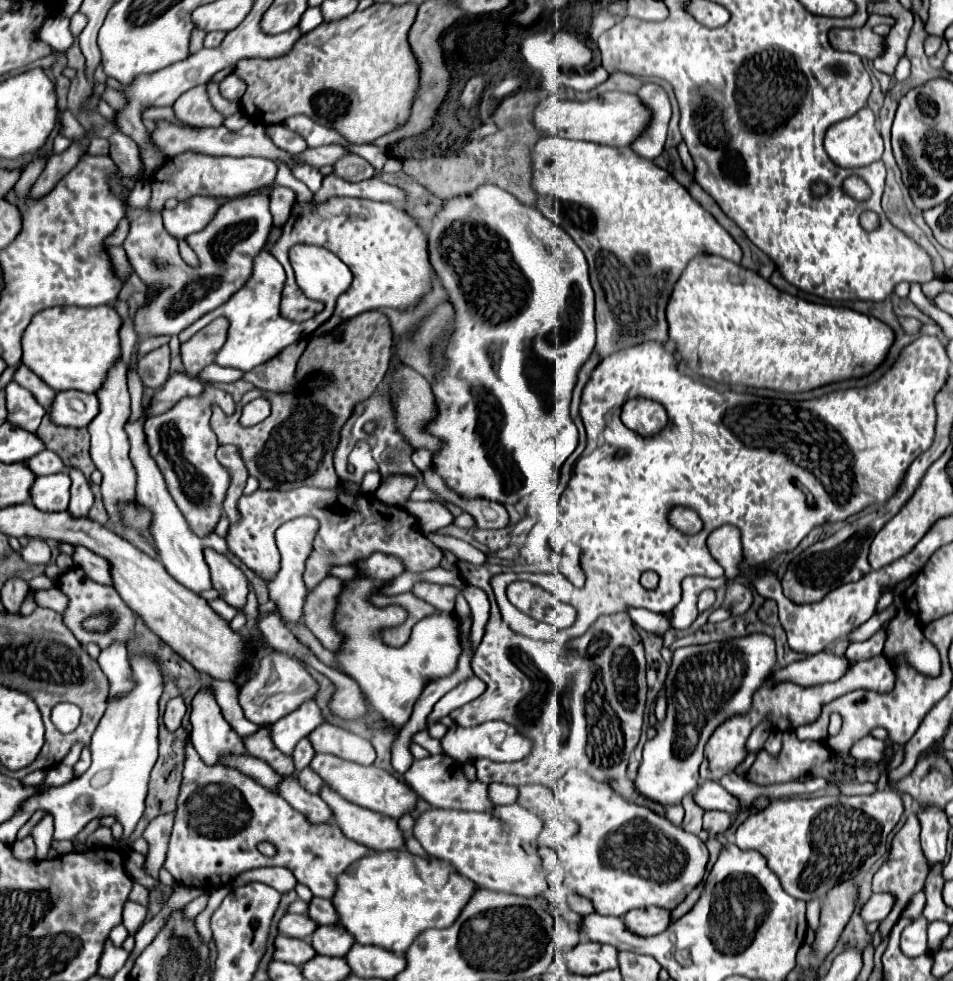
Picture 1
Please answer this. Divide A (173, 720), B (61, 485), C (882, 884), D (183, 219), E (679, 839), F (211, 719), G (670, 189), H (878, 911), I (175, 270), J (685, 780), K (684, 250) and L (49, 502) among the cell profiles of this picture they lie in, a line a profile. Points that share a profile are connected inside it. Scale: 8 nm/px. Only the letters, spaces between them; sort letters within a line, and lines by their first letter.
A
B L
C
D
E
F
G K
H
I
J

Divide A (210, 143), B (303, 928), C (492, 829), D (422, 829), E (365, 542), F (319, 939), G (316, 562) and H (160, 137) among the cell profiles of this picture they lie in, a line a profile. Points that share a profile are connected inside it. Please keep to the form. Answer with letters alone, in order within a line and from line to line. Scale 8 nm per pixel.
A H
B
C D
E G
F

